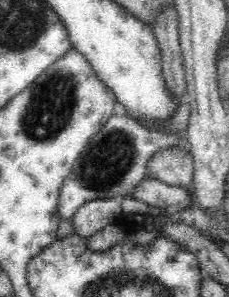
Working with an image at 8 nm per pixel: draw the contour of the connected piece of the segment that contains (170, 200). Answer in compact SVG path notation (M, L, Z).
M158 179L141 180L128 194L140 202L160 208L174 205L184 210L191 201L188 187L170 186Z

